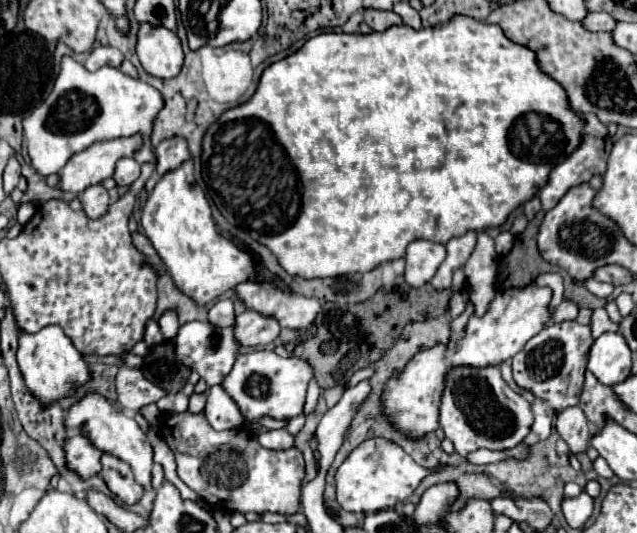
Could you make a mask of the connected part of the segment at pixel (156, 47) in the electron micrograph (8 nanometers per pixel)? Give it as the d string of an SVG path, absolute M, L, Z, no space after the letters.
M141 24L137 56L151 76L175 78L183 66L183 48L175 30Z

